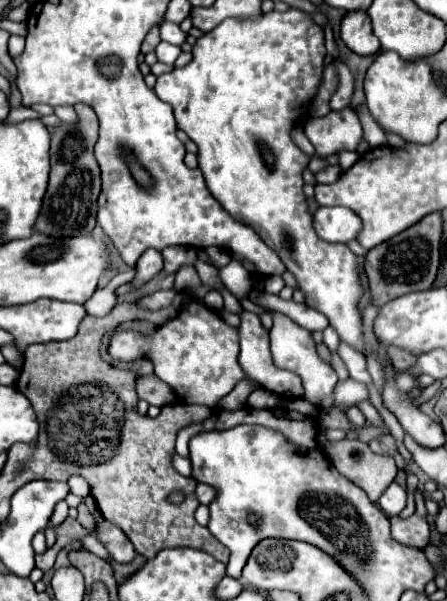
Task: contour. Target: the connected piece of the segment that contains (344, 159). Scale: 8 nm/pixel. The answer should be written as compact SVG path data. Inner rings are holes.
M342 151L338 154L339 156L339 166L343 171L349 169L353 166L357 160L360 158L359 154L356 151Z

